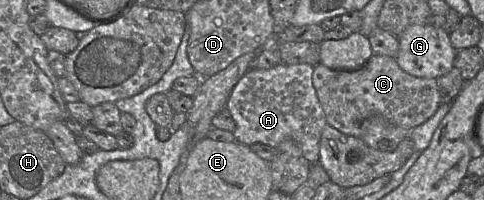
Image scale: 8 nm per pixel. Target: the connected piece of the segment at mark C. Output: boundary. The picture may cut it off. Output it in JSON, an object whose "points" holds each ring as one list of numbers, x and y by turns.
{"points":[[373,54,369,61,357,70,334,70,319,63,314,68,312,81,327,124,342,133,360,138,360,125,371,116,381,116,391,123,389,134,382,137,379,142,379,148,383,151,395,150,401,142,399,138,406,133,406,129,412,130,427,121,441,105,437,79,415,77,405,72,395,58,384,55]]}

